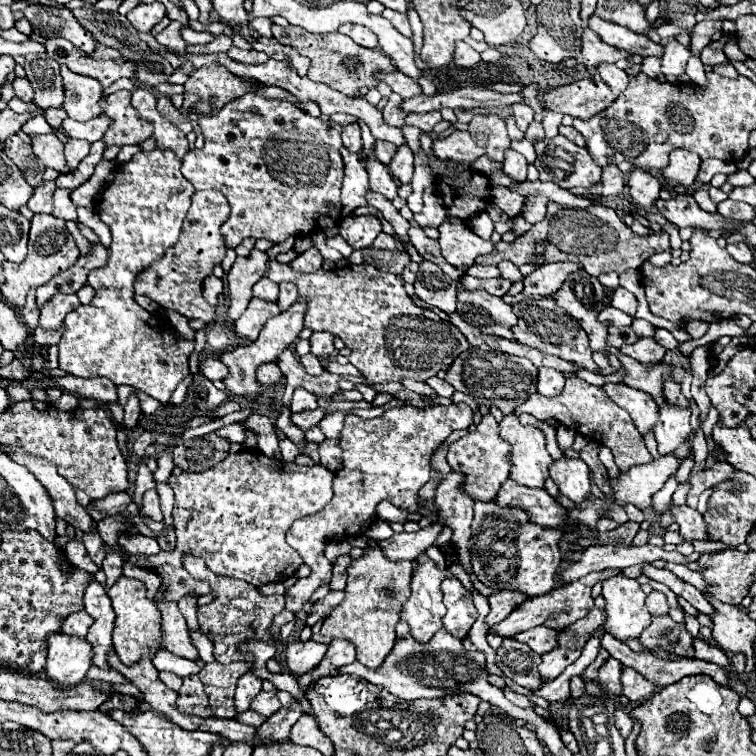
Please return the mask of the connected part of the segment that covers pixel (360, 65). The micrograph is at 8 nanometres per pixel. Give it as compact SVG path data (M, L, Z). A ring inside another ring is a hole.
M273 24L273 36L281 42L287 44L291 48L295 48L299 54L307 56L311 60L311 72L307 72L307 78L313 82L323 82L327 86L331 86L333 90L343 92L345 96L357 96L359 90L365 88L377 88L377 84L381 82L379 78L375 78L377 72L393 72L395 64L389 56L385 56L379 50L369 50L363 48L359 44L355 44L349 36L339 34L339 32L331 32L327 36L323 34L311 34L303 28L295 28L295 26L277 26Z

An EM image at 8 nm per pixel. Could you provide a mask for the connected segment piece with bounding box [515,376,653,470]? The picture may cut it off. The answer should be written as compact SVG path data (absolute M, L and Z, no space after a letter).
M575 376L567 378L563 392L559 396L555 396L555 398L541 396L539 392L529 396L525 404L515 408L515 416L521 416L523 412L529 412L529 414L533 414L539 420L555 418L563 426L573 428L575 432L581 432L583 436L587 436L587 438L591 438L591 440L611 448L611 452L615 456L615 464L619 466L619 470L627 470L629 464L645 464L645 462L653 460L651 454L645 448L643 436L635 428L631 416L627 416L627 410L619 408L607 396L607 392L603 392L603 388L591 386L585 380L581 380L581 378L575 378Z

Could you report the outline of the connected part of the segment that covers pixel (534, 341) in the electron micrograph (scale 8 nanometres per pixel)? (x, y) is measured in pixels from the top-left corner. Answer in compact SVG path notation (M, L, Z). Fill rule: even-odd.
M551 298L521 300L513 306L513 312L519 318L519 324L513 328L515 340L519 340L525 346L537 348L545 354L555 354L555 356L559 356L567 362L573 362L577 366L583 366L591 372L597 372L597 364L591 358L591 348L589 348L587 334L583 332L579 322L575 318L571 318L567 312L563 312L563 308L559 308Z

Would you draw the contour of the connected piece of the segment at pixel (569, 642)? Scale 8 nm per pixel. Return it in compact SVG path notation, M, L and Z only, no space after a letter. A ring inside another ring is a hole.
M591 608L591 612L577 620L575 624L567 626L563 632L559 632L559 646L547 654L541 656L539 674L543 676L543 682L555 680L571 662L575 662L589 640L591 632L601 628L605 622L605 612L599 608Z

